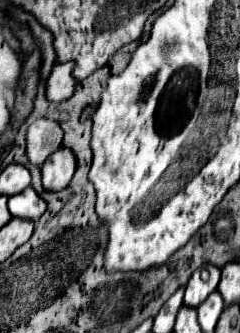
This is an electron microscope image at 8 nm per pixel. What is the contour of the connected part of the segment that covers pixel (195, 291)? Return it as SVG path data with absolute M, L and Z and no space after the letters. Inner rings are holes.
M208 267L208 281L202 281L200 277L200 271L196 271L192 275L192 279L188 281L186 285L186 295L184 295L184 305L186 307L198 307L212 291L216 291L218 287L218 281L220 281L220 269L218 267Z

